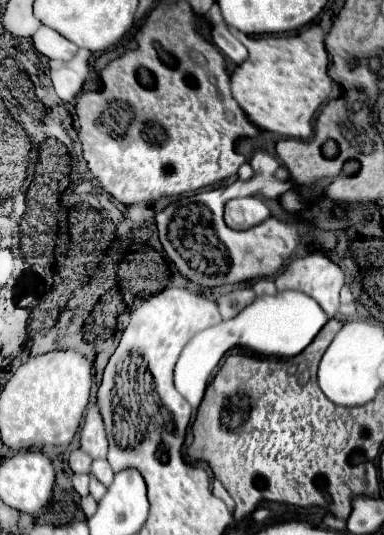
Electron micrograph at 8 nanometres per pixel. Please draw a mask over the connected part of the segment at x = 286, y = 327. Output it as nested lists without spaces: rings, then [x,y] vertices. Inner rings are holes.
[[[285,290],[275,296],[255,298],[235,318],[207,328],[189,340],[175,364],[175,388],[193,408],[197,408],[205,396],[213,368],[229,348],[241,346],[265,356],[291,358],[301,354],[311,344],[311,340],[319,334],[327,320],[329,316],[325,314],[325,310],[305,292]]]

